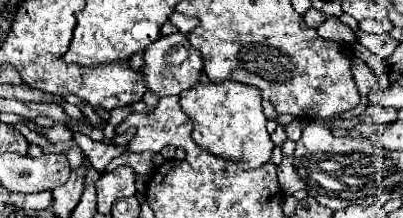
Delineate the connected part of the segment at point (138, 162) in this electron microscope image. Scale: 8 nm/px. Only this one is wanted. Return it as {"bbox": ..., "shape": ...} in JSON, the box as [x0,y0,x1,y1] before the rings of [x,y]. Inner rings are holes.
{"bbox":[105,151,155,175],"shape":[[[125,151],[121,157],[113,159],[105,171],[113,171],[115,167],[121,167],[121,165],[129,165],[133,167],[139,175],[149,175],[155,165],[153,165],[153,157],[155,153],[153,151],[143,151],[143,153],[133,153],[133,151]]]}

